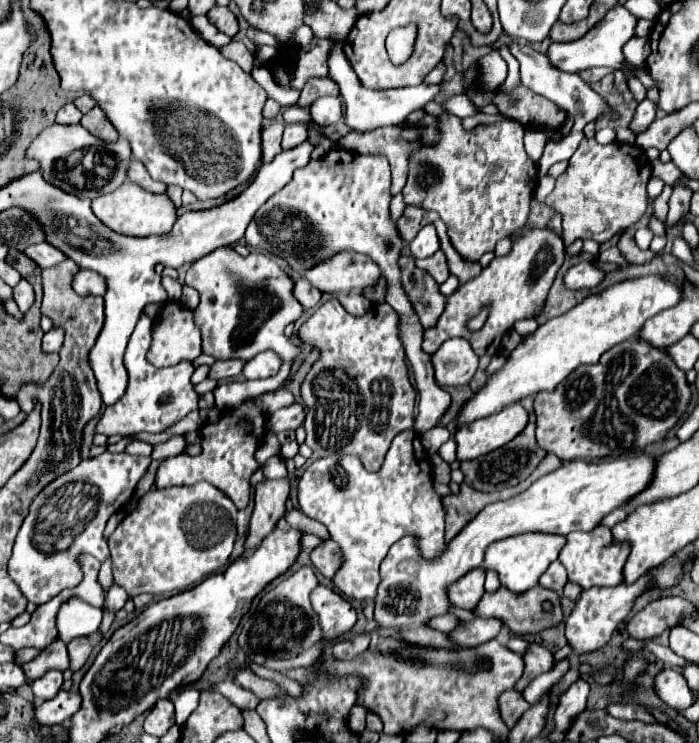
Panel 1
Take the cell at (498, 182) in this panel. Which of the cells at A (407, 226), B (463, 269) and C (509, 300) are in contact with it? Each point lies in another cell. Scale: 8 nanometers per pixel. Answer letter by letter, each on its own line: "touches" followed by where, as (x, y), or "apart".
A: touches (425, 208)
B: touches (453, 246)
C: touches (520, 232)

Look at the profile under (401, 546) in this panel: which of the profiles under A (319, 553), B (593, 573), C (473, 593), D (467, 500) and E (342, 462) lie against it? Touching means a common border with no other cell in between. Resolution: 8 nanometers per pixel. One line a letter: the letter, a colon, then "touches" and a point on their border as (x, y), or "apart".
A: apart
B: touches (582, 531)
C: touches (458, 580)
D: touches (470, 519)
E: touches (393, 544)

